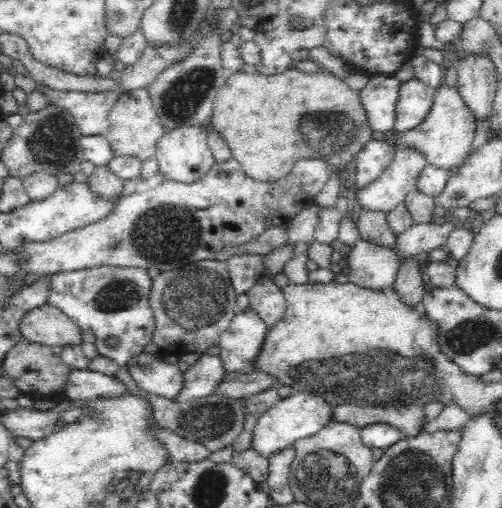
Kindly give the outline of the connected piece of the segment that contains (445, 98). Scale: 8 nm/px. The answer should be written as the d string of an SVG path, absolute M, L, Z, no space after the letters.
M446 84L436 89L434 101L428 117L412 131L408 133L393 133L389 136L392 145L412 148L426 158L429 165L449 171L456 167L472 153L472 143L475 137L478 122L474 114L464 103L463 97L456 87L449 87Z

